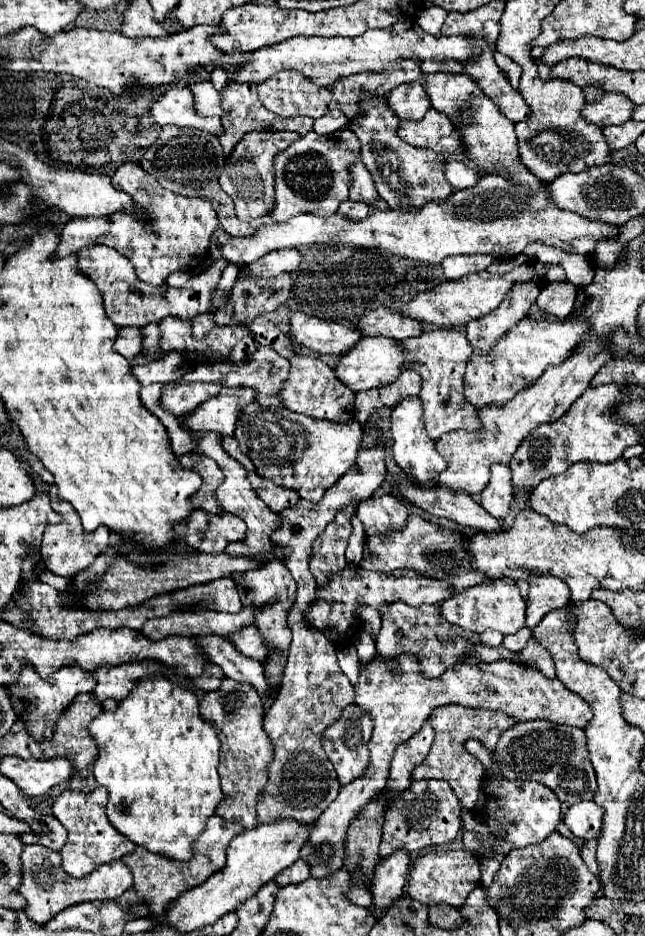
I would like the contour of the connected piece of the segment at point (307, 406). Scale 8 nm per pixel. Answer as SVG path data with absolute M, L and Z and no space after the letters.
M294 356L290 358L290 378L282 386L282 402L286 408L322 420L348 420L354 414L354 392L346 388L334 374L334 370L318 358Z

